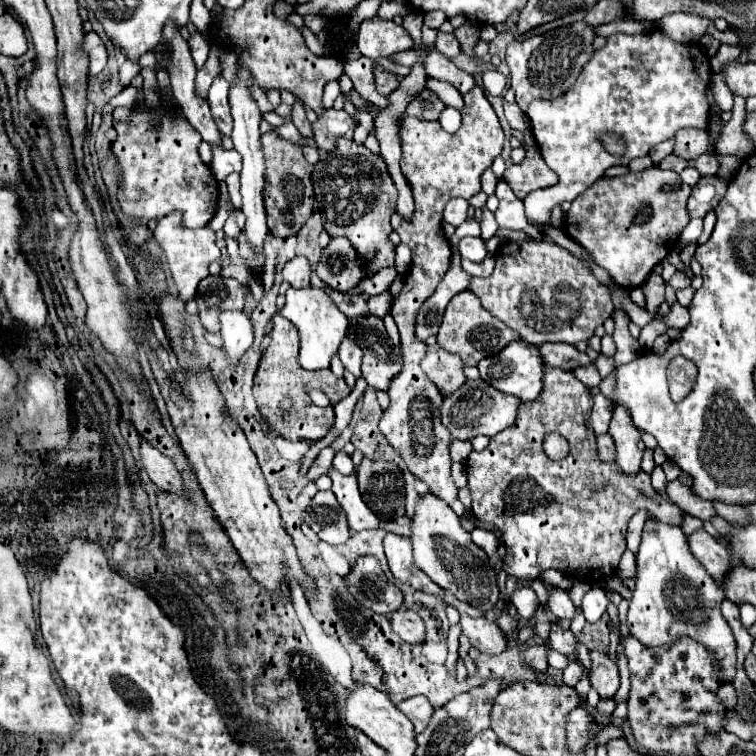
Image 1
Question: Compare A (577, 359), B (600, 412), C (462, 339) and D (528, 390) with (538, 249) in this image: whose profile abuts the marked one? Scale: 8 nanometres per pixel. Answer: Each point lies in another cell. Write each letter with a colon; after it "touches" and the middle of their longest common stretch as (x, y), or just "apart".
A: touches (557, 342)
B: apart
C: touches (493, 314)
D: touches (528, 343)

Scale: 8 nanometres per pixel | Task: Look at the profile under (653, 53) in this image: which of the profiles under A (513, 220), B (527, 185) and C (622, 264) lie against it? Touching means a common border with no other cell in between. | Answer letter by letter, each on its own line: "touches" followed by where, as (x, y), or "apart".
A: touches (527, 220)
B: touches (546, 164)
C: touches (586, 189)

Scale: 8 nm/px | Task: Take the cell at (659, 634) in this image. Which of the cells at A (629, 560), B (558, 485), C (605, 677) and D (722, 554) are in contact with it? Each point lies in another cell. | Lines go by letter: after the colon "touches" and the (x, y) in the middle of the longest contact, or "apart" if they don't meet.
A: touches (636, 566)
B: touches (663, 521)
C: apart
D: touches (700, 561)

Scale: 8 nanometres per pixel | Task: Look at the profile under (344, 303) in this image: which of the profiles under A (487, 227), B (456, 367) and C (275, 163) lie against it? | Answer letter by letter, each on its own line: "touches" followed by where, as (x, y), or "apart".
A: apart
B: apart
C: apart

